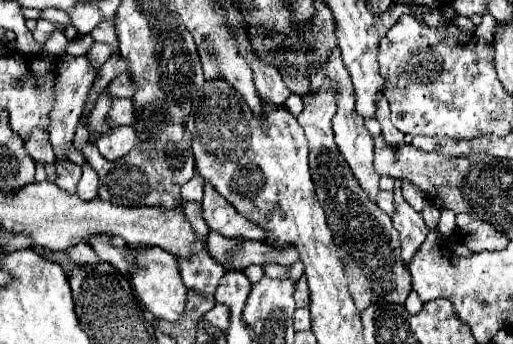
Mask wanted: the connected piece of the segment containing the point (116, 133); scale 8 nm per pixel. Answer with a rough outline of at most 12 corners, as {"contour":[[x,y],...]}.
{"contour":[[133,126],[95,138],[103,158],[117,160],[141,146]]}

